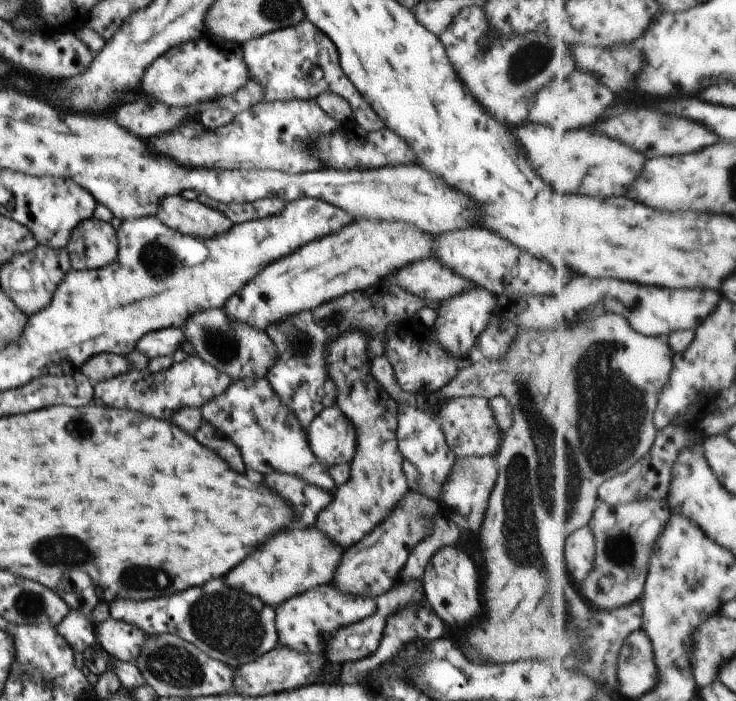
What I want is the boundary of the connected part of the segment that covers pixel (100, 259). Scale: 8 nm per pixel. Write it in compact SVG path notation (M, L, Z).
M93 217L80 222L72 230L65 250L69 253L72 269L80 271L81 269L100 269L116 261L118 246L117 231L111 224Z

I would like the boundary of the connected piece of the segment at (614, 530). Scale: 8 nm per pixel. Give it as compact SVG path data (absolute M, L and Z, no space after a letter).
M641 499L626 505L610 506L600 501L600 506L589 525L596 536L598 559L595 571L579 588L584 596L598 608L614 610L634 604L647 591L647 581L651 573L651 561L656 544L672 519L674 510L668 499Z

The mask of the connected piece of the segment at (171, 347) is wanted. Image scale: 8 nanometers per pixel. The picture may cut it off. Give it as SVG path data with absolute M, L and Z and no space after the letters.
M169 327L148 332L144 338L140 338L134 350L148 359L173 356L184 341L188 342L180 327Z

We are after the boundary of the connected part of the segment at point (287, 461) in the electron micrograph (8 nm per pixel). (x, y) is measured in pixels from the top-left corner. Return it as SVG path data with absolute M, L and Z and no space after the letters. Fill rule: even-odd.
M263 377L258 379L241 379L233 384L219 396L205 403L200 409L204 421L211 423L220 433L223 433L239 449L241 458L244 458L246 468L252 468L260 474L268 472L285 473L302 478L310 485L330 491L336 491L335 483L329 474L329 468L312 453L310 449L307 432L302 429L299 419L294 412L276 395L269 381Z

